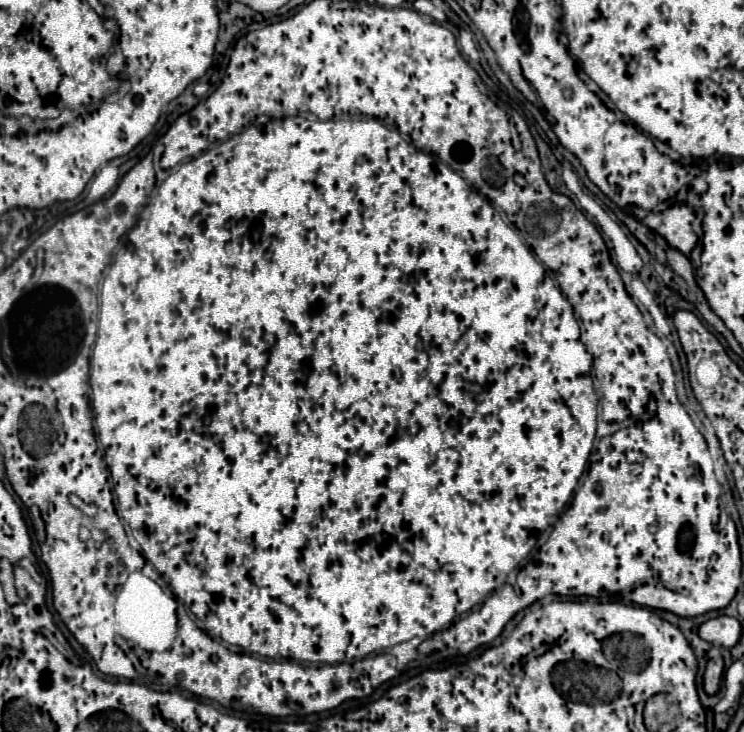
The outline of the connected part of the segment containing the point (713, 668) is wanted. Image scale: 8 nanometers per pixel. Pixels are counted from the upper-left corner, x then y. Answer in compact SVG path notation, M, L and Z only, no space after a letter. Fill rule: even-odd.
M721 656L711 658L711 660L707 662L705 674L703 674L703 690L705 690L709 696L717 694L719 684L721 684L721 676L723 676L723 670L725 670L725 666L723 666L723 658L721 658Z

